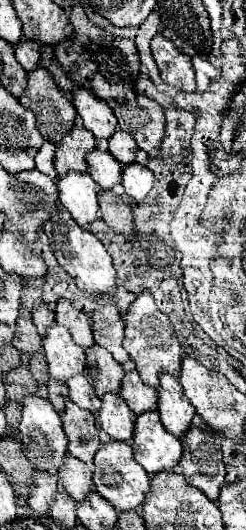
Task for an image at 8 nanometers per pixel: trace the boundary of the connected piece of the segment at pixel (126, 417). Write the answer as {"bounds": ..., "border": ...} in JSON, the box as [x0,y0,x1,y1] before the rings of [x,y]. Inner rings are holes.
{"bounds":[97,393,135,441],"border":[[[117,393],[101,395],[101,409],[97,413],[101,429],[115,441],[131,441],[135,415]]]}

